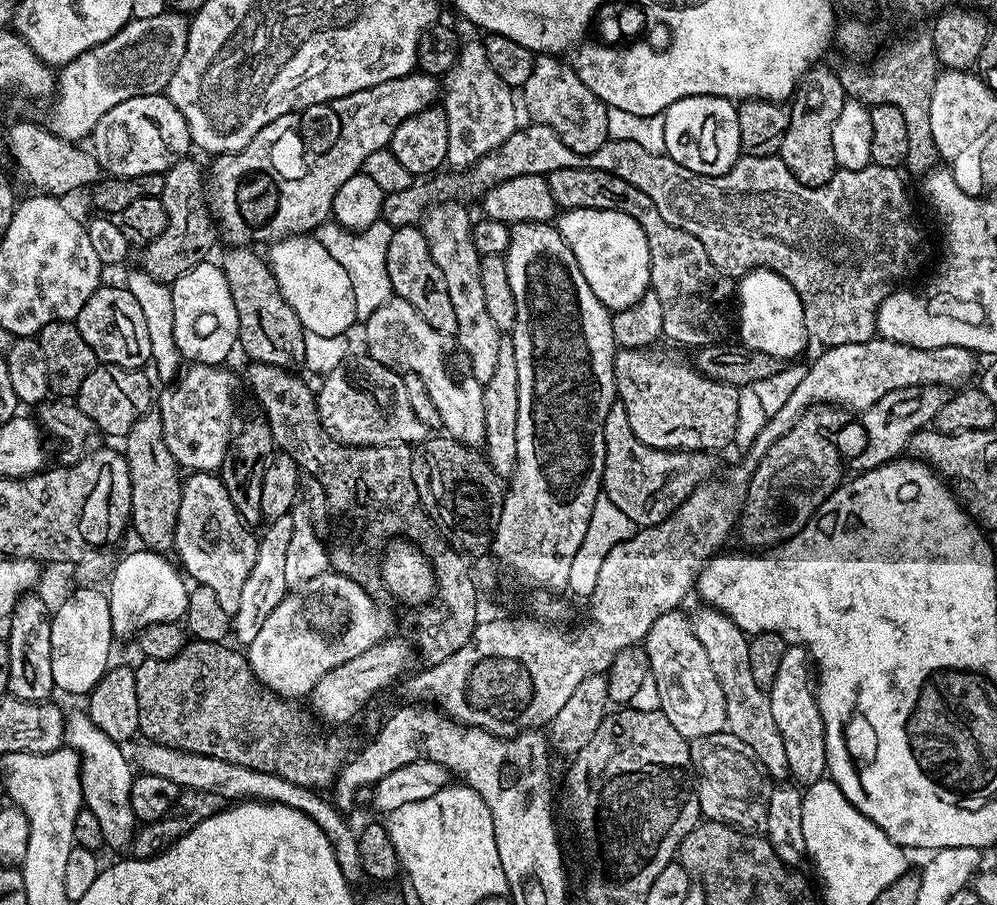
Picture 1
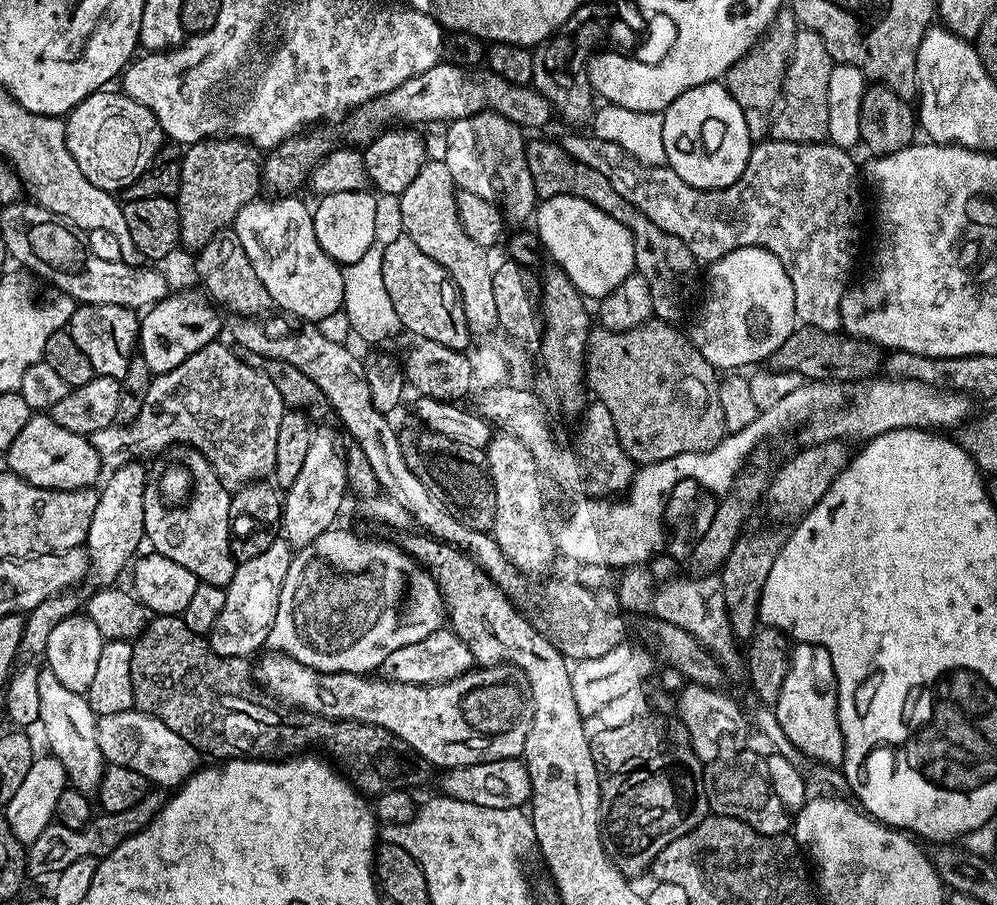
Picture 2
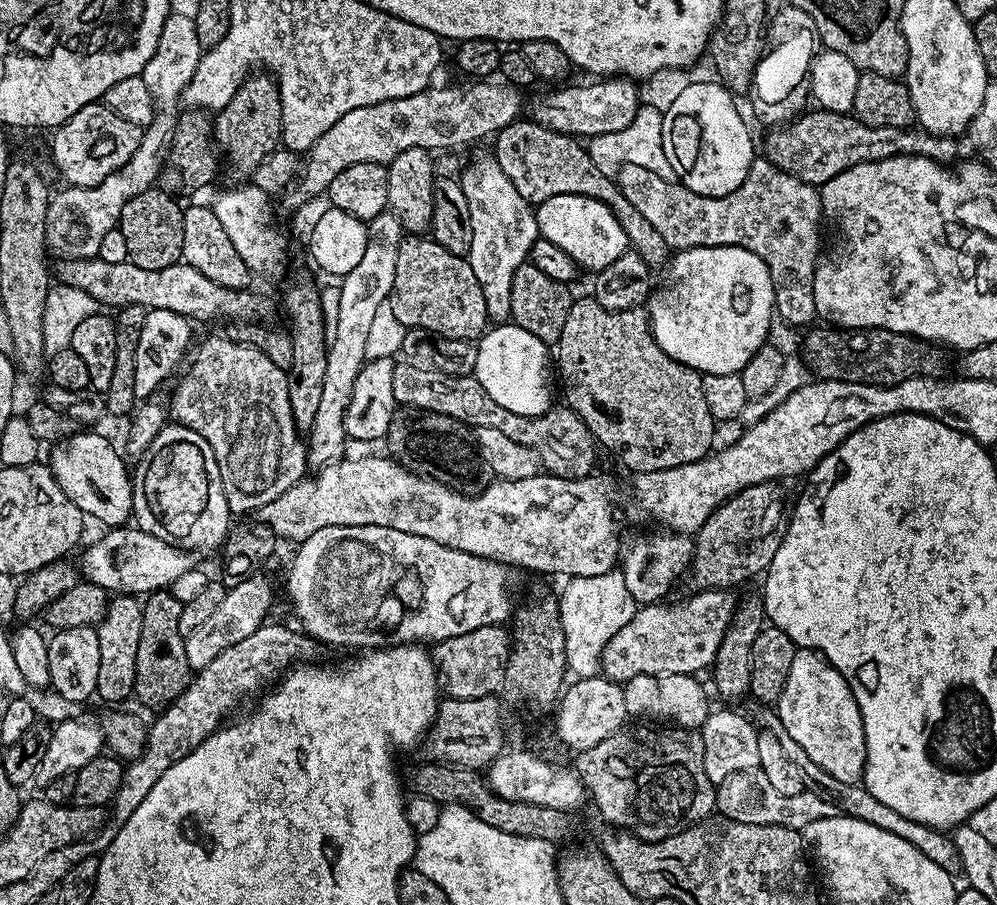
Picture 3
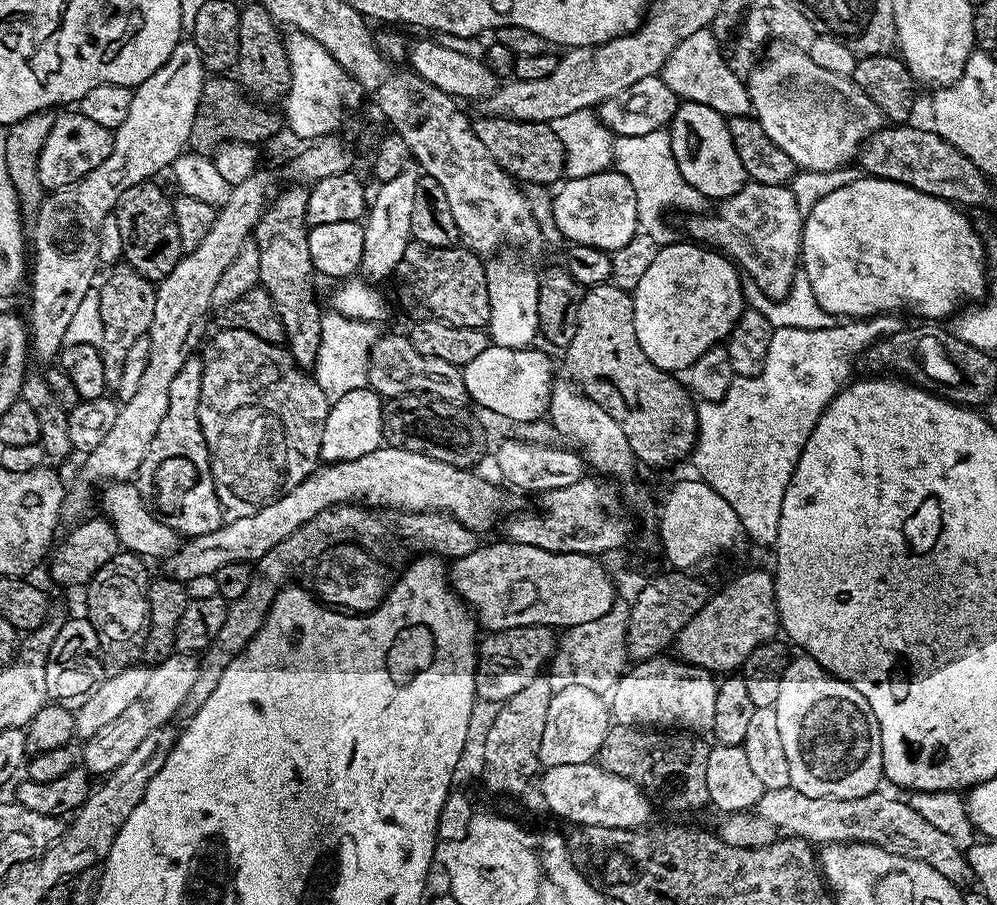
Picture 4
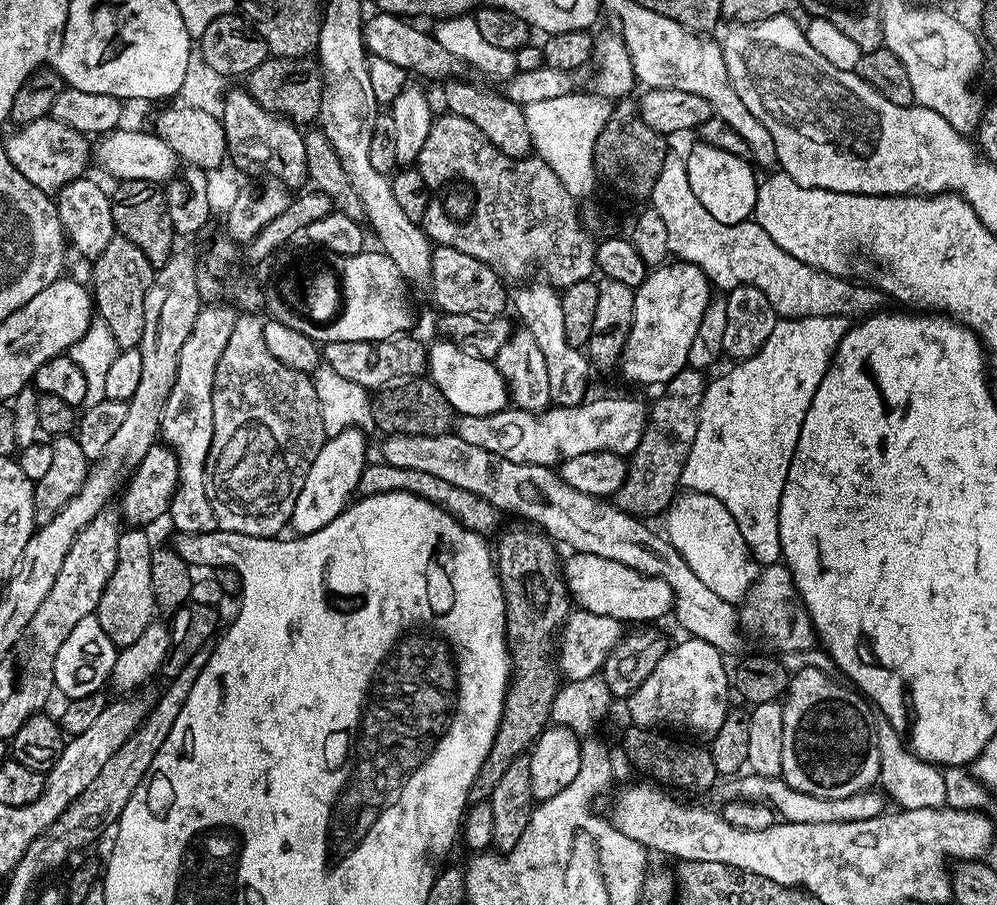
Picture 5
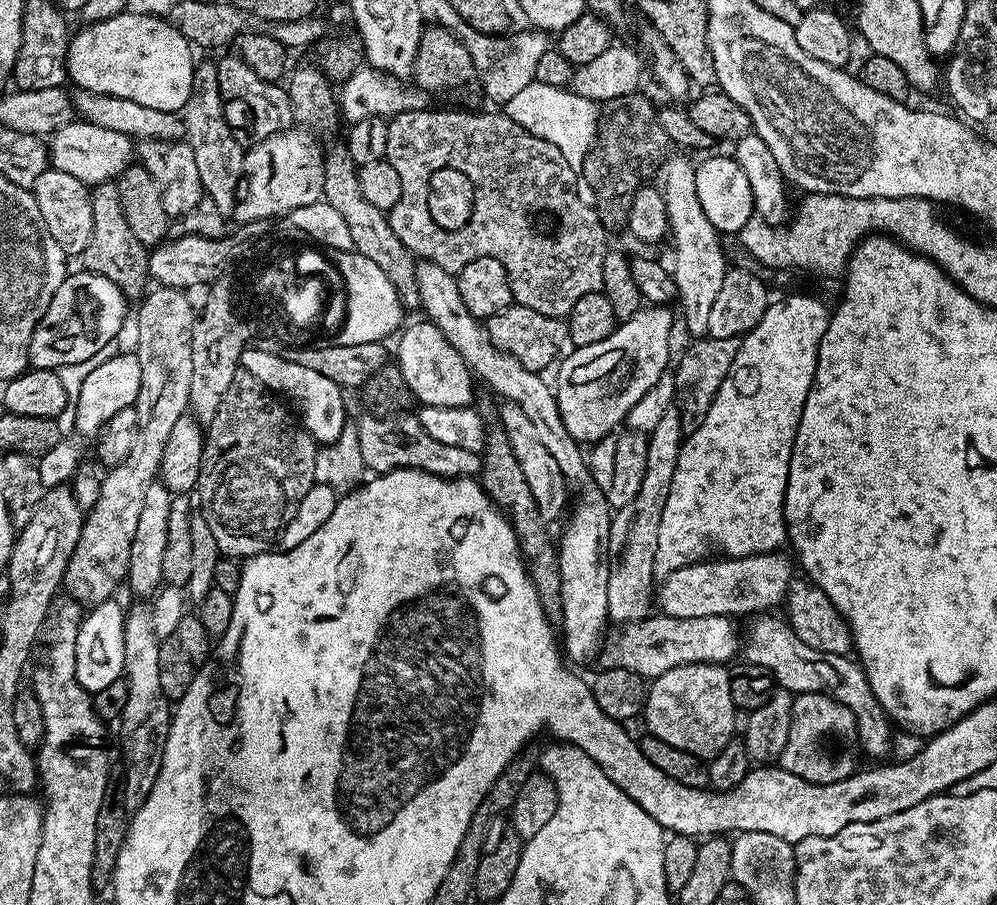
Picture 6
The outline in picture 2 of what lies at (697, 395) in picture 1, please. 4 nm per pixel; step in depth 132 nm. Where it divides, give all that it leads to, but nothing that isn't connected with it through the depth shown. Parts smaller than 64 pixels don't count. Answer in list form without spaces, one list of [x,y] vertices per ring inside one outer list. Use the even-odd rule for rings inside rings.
[[[651,319],[634,330],[606,330],[596,326],[588,334],[587,351],[584,354],[584,379],[589,393],[610,410],[614,418],[614,430],[622,450],[637,465],[653,464],[678,454],[705,452],[726,435],[722,403],[719,402],[721,381],[717,369],[697,350],[695,343],[679,332],[667,320]]]

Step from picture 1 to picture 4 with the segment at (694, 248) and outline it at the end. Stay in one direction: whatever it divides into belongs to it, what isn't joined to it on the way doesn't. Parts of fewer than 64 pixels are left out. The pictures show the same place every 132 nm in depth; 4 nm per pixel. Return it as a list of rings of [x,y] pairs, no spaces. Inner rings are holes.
[[[481,115],[479,119],[472,120],[474,134],[478,134],[482,146],[490,150],[490,158],[494,158],[494,162],[498,162],[498,166],[521,185],[552,186],[565,175],[563,144],[549,123],[508,120],[504,116]]]

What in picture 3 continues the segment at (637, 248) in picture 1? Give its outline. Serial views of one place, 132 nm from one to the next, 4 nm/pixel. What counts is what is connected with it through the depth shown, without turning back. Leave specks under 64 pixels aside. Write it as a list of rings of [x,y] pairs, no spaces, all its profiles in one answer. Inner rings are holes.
[[[558,194],[542,202],[535,209],[535,214],[539,235],[554,242],[554,246],[566,250],[566,254],[574,258],[576,265],[581,269],[589,268],[589,273],[601,272],[606,266],[610,266],[610,262],[614,262],[614,258],[629,251],[626,230],[622,230],[616,215],[605,204],[589,196]]]

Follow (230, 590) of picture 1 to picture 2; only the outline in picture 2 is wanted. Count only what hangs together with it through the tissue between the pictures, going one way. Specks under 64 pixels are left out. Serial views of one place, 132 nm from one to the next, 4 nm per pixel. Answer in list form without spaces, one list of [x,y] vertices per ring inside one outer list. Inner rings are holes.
[[[173,446],[163,453],[162,460],[165,464],[157,470],[156,477],[153,480],[151,477],[144,485],[144,535],[147,543],[152,543],[151,547],[157,553],[192,571],[200,582],[227,589],[238,563],[237,557],[232,557],[234,541],[228,527],[229,489],[222,486],[210,462],[196,448]]]

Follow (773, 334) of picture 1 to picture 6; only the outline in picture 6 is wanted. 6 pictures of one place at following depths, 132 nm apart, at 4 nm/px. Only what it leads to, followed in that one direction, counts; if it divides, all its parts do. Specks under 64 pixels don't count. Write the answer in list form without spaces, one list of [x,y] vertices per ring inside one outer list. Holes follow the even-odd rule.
[[[668,306],[641,307],[629,320],[617,323],[616,329],[602,338],[602,342],[573,347],[572,353],[569,351],[559,361],[560,373],[554,381],[554,395],[562,422],[576,441],[591,446],[603,436],[617,431],[627,421],[638,400],[669,371],[668,351],[672,348],[670,309]]]

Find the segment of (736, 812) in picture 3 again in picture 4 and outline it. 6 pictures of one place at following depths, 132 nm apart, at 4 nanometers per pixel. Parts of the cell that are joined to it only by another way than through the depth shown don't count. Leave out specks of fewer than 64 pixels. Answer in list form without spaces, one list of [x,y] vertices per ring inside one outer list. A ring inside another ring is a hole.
[[[789,786],[782,790],[766,790],[756,803],[754,812],[770,822],[772,828],[816,846],[837,842],[877,844],[887,852],[897,852],[906,858],[926,862],[926,866],[938,870],[942,878],[950,878],[950,882],[957,886],[964,886],[974,876],[965,849],[954,846],[942,830],[926,822],[918,810],[908,805],[907,799],[887,796],[884,790],[871,792],[862,798],[810,798]]]

